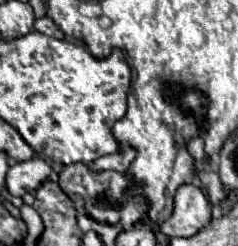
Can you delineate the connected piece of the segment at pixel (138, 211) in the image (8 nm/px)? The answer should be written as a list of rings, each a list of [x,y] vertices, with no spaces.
[[[74,163],[74,165],[66,165],[62,169],[58,183],[64,189],[64,193],[68,193],[68,197],[72,199],[72,203],[78,211],[84,209],[88,217],[92,217],[100,223],[114,225],[114,223],[122,221],[122,225],[128,227],[136,221],[140,221],[148,211],[148,205],[140,195],[126,195],[130,179],[118,171],[92,173],[92,169],[86,167],[84,163]]]

